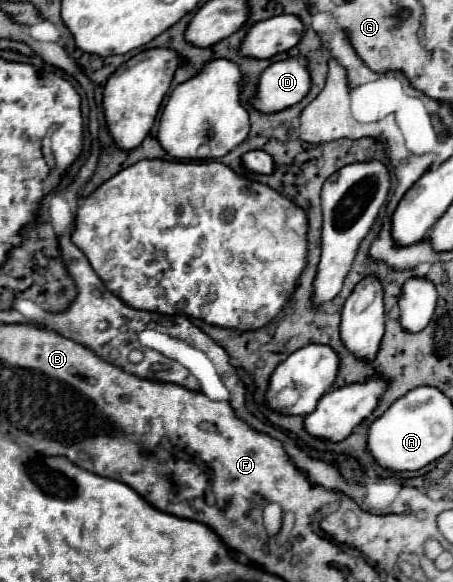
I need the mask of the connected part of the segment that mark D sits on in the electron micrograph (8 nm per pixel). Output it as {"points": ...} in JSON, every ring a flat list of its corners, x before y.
{"points":[[289,57,269,65,259,79,257,97,251,101,261,113,277,113,299,103,311,89,305,57]]}

